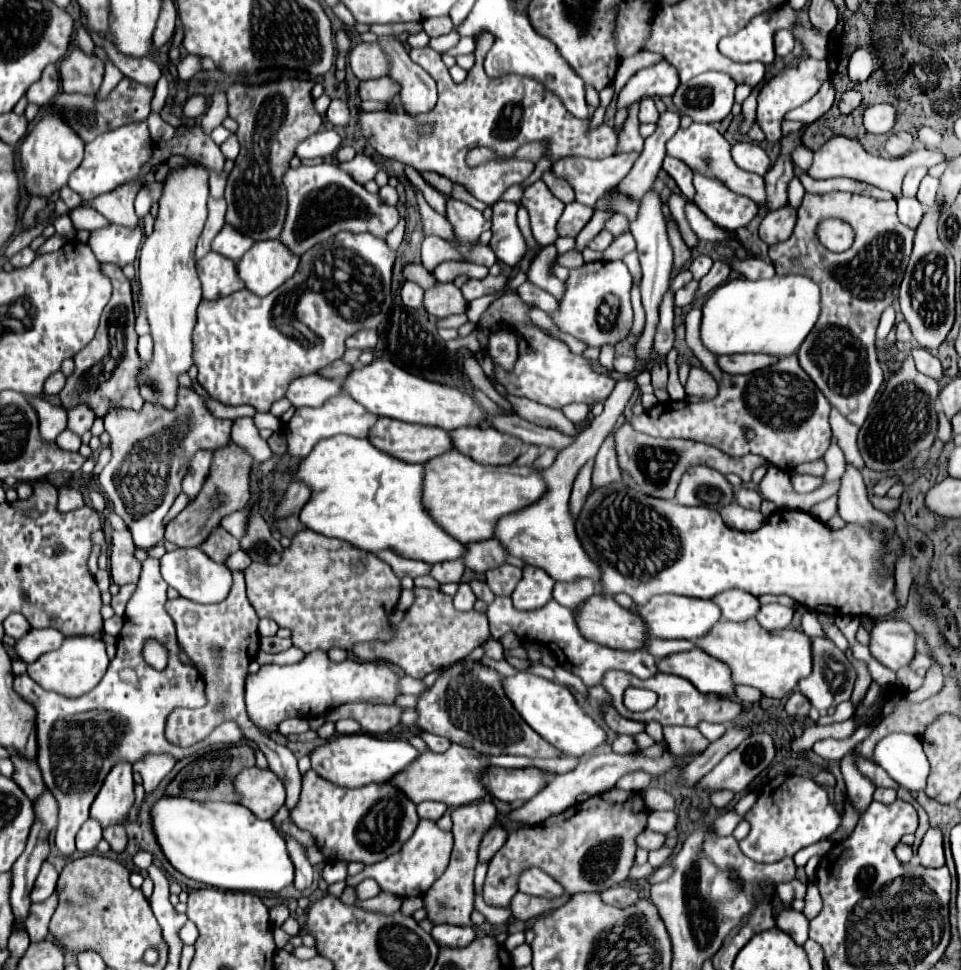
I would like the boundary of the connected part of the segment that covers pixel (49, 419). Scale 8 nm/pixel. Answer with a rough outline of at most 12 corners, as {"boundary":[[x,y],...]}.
{"boundary":[[41,396],[31,398],[41,440],[53,444],[67,428],[67,412]]}

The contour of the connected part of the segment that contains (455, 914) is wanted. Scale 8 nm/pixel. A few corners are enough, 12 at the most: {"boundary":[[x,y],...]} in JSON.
{"boundary":[[491,802],[451,812],[455,846],[423,894],[431,924],[473,926],[473,872]]}

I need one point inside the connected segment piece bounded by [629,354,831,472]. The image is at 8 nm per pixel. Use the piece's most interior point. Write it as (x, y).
(778, 413)

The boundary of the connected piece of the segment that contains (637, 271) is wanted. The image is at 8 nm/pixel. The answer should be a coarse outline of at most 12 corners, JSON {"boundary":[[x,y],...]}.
{"boundary":[[638,253],[623,256],[633,274],[633,284],[640,283],[642,270]]}

